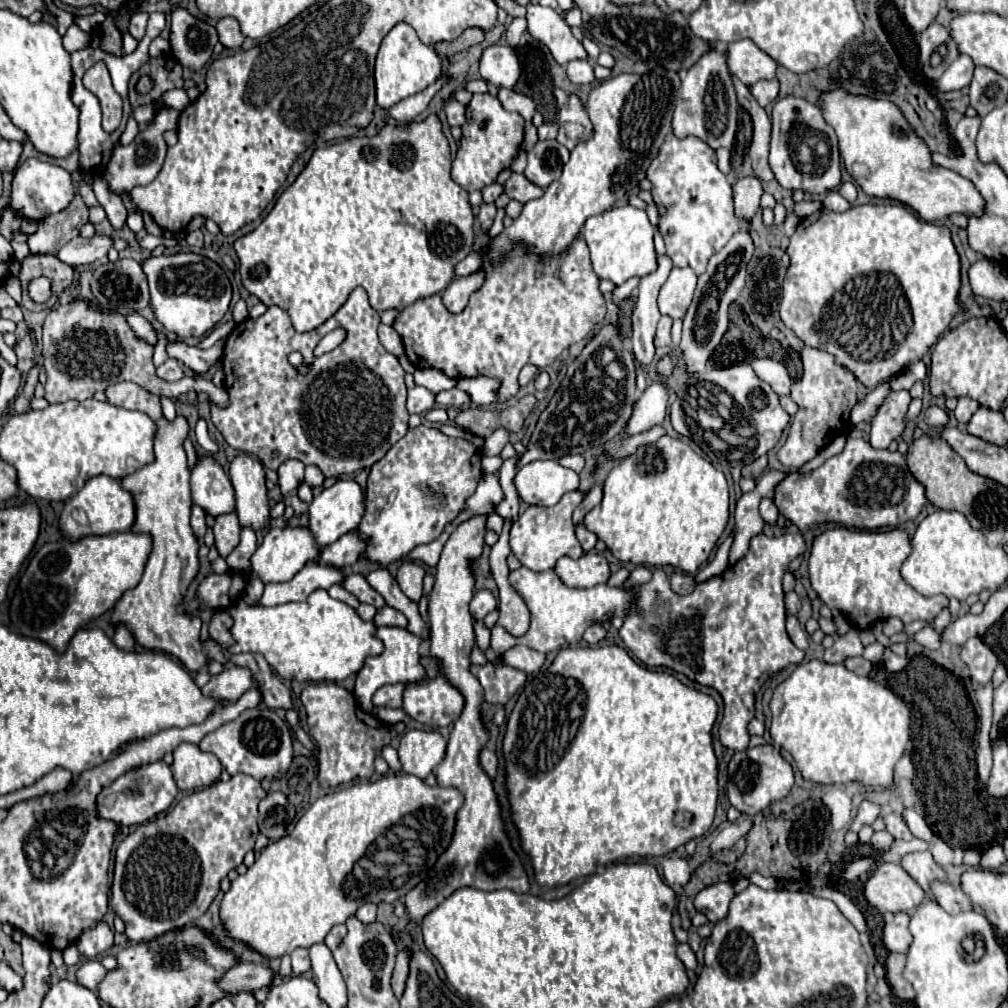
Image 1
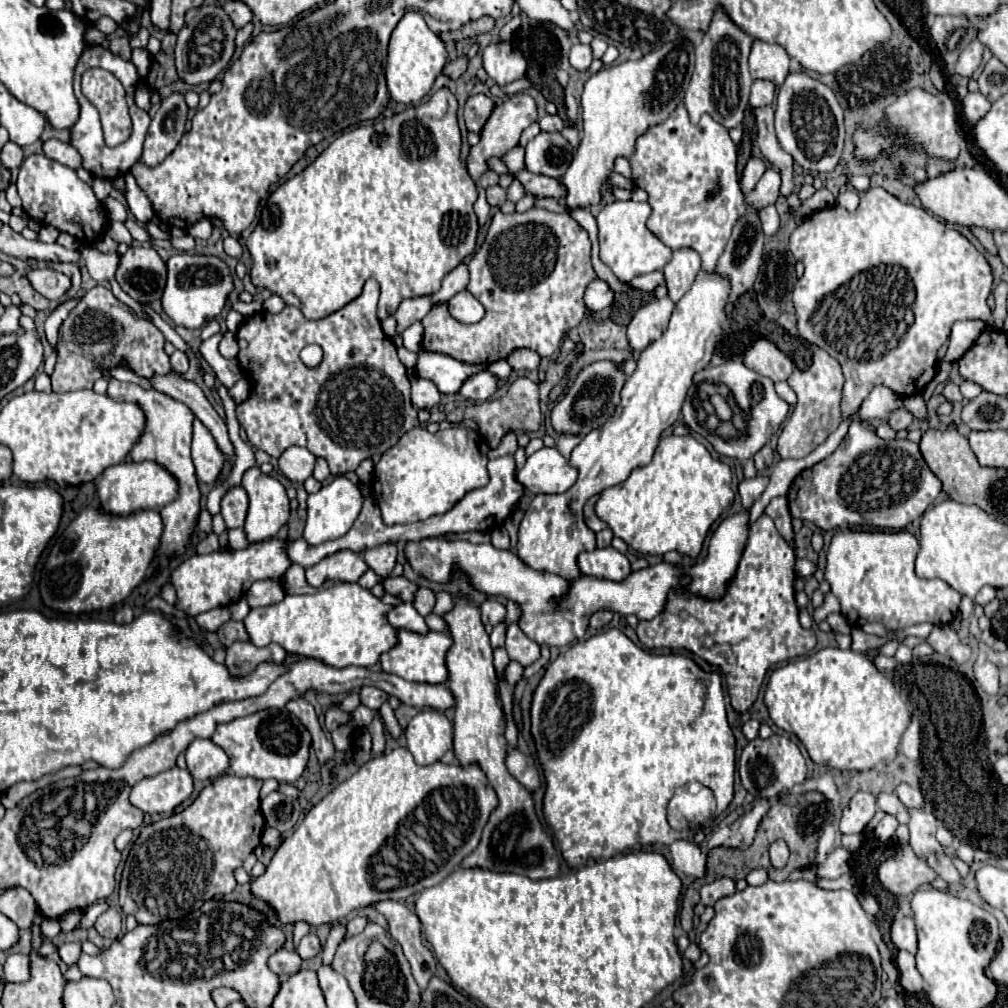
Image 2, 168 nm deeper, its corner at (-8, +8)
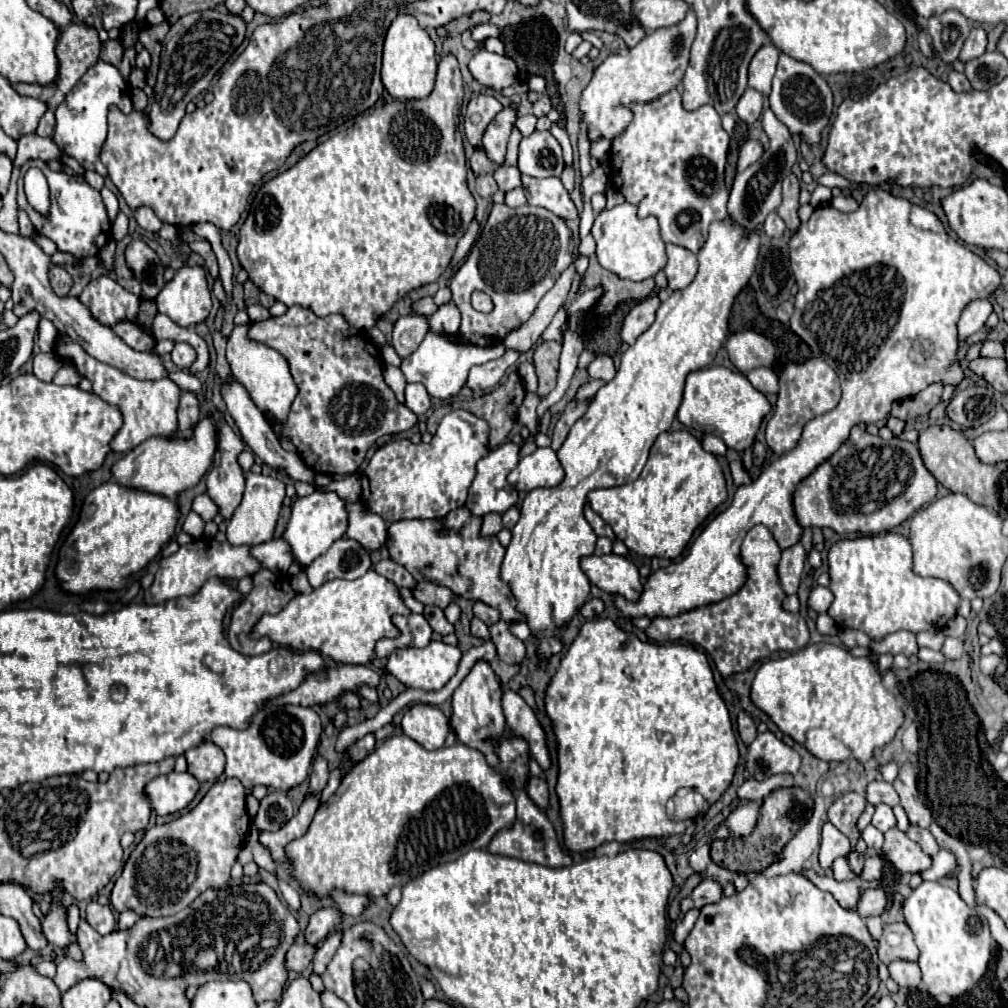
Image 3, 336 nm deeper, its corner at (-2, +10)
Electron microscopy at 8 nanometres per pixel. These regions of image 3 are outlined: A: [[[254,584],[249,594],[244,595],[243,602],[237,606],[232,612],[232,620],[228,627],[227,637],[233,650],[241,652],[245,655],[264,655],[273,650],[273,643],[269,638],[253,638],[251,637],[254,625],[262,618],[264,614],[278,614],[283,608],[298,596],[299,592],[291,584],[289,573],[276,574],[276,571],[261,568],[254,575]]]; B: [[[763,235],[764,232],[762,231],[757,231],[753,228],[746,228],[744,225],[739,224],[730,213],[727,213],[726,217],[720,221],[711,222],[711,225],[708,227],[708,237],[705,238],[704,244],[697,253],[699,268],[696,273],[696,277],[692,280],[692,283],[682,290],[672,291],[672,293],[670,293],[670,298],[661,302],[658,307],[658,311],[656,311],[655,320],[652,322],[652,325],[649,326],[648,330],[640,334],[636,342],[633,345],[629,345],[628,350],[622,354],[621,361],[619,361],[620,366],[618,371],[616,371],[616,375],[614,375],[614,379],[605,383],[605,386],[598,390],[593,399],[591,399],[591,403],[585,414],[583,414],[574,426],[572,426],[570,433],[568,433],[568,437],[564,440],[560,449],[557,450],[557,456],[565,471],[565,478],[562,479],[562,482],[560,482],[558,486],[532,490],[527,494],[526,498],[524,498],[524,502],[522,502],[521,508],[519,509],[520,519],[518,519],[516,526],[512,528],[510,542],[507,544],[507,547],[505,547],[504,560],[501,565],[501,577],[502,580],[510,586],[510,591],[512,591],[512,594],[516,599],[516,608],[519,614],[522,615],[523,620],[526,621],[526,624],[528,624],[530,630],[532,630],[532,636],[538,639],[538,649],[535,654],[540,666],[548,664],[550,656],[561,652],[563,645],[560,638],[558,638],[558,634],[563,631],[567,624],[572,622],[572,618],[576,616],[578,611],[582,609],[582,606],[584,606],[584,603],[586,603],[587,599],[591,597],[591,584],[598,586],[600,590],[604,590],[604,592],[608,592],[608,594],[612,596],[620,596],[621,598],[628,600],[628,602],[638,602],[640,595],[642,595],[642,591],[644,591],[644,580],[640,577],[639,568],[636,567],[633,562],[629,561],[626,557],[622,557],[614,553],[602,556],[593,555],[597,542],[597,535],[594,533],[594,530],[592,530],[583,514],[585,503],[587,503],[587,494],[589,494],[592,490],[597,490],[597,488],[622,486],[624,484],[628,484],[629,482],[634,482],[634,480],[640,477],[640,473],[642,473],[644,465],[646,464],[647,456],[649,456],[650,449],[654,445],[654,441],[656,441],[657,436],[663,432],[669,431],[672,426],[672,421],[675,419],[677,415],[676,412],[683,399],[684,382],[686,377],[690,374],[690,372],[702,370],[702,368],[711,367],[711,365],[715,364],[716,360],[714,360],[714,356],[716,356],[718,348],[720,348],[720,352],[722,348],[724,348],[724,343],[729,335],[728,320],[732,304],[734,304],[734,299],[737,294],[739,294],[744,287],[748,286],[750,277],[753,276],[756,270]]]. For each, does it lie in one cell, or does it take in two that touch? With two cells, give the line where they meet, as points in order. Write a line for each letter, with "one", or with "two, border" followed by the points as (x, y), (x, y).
A: one
B: two, border (592, 555), (584, 557), (579, 562), (581, 570), (591, 583)

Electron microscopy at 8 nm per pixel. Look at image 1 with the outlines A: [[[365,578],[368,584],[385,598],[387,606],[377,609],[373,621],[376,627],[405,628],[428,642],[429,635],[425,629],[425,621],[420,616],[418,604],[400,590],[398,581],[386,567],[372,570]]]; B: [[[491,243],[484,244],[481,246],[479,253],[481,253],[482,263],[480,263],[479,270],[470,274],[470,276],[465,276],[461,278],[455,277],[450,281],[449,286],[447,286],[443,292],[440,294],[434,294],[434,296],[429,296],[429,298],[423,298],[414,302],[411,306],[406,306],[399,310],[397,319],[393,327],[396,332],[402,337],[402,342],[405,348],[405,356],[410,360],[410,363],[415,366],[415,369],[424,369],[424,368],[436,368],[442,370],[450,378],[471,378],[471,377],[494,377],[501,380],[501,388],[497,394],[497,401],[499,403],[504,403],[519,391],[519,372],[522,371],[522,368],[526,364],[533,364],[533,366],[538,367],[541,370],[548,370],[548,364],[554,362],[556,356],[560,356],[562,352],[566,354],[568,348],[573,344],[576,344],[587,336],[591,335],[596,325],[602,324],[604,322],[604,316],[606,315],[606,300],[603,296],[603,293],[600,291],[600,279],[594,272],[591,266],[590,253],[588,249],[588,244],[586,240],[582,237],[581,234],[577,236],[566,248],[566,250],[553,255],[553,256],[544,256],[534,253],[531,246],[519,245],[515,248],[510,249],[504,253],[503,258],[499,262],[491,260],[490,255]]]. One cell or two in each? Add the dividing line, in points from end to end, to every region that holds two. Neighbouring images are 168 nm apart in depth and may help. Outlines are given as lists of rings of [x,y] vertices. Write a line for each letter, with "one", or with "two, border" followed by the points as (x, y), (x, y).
A: two, border (387, 605), (397, 609), (407, 619), (407, 628)
B: two, border (479, 268), (483, 281), (469, 296), (461, 312), (449, 311), (440, 294)

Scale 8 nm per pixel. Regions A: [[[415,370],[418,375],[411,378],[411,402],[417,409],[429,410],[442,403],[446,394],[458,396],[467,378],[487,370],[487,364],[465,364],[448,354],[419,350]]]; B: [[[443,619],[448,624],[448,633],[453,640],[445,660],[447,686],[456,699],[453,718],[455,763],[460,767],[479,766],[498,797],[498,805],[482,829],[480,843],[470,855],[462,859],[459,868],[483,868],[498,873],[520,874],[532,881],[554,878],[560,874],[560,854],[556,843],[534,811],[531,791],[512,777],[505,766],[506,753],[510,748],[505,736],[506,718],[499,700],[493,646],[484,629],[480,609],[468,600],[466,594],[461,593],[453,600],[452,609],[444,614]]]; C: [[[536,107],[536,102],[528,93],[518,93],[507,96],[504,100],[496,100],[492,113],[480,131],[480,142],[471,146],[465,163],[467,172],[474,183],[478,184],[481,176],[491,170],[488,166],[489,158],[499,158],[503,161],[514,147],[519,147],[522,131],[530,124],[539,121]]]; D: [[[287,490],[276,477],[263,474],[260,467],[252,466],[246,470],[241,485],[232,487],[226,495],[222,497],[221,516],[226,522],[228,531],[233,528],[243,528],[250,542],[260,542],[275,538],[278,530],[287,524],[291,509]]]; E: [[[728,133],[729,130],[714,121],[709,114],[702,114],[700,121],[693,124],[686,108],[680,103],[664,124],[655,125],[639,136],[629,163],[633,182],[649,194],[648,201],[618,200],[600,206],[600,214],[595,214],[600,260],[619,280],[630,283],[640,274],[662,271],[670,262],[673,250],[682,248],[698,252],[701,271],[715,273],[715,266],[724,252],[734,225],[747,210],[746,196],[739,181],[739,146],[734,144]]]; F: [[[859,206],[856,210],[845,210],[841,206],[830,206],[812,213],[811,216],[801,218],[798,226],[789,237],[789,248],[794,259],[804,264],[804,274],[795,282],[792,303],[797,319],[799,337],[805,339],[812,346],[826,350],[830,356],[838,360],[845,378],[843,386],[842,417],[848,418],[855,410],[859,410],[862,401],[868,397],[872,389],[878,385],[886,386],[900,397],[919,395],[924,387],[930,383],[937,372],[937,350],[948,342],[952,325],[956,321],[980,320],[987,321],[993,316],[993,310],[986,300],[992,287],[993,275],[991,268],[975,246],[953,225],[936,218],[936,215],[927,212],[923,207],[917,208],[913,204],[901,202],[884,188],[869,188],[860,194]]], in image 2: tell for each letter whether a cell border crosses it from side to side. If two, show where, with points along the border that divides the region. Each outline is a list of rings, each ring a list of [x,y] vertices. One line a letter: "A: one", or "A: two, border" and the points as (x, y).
A: two, border (417, 377), (429, 379), (442, 397)
B: one
C: one
D: two, border (241, 484), (248, 499), (243, 527)
E: two, border (648, 201), (651, 207), (651, 214), (646, 224), (672, 251)
F: one

